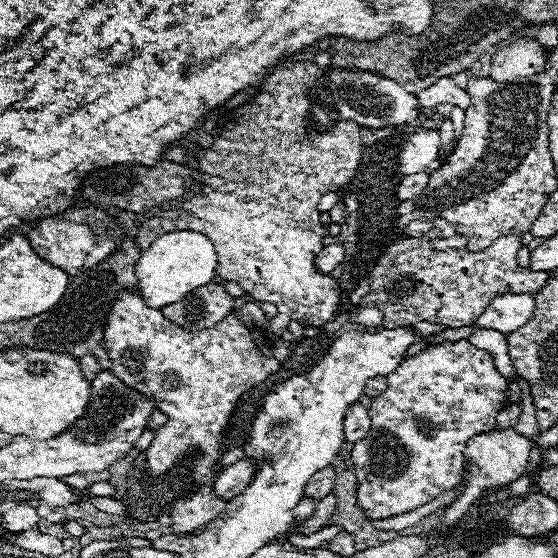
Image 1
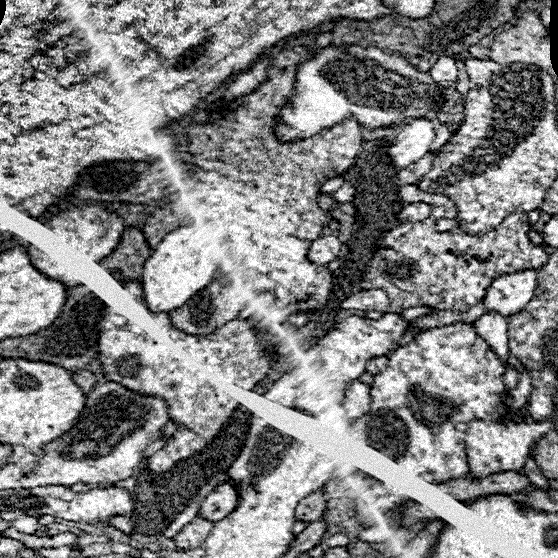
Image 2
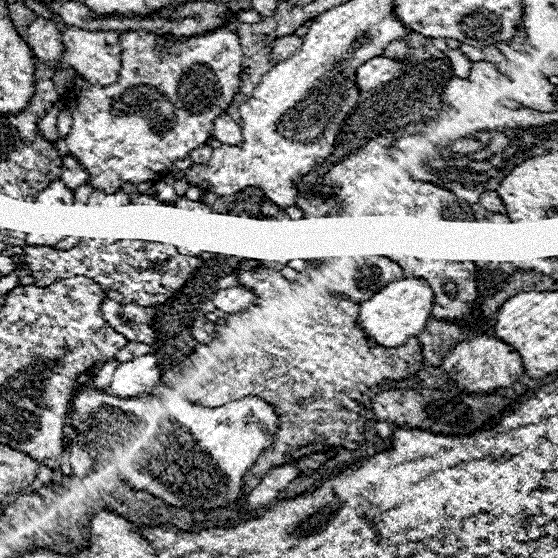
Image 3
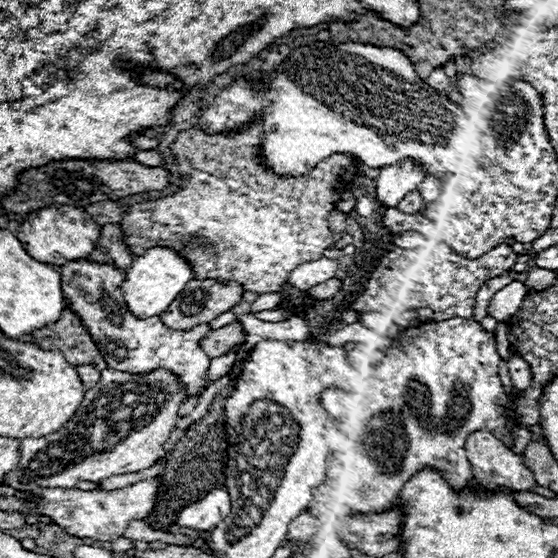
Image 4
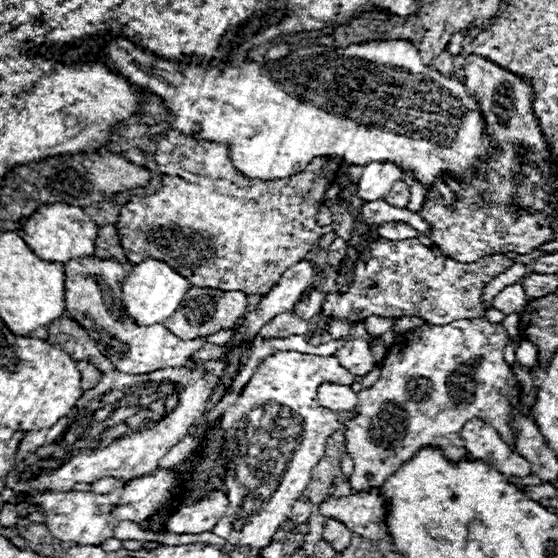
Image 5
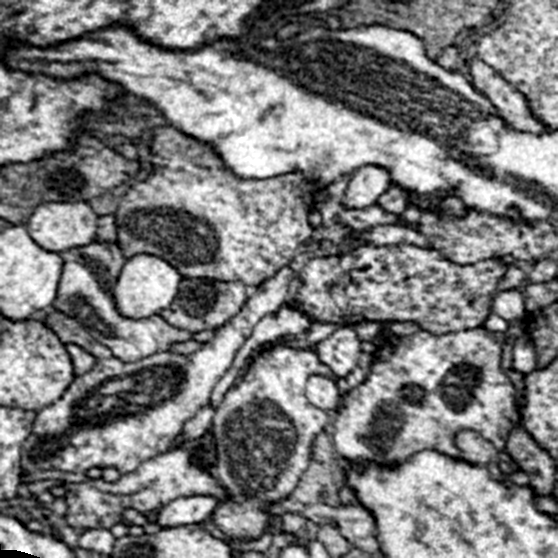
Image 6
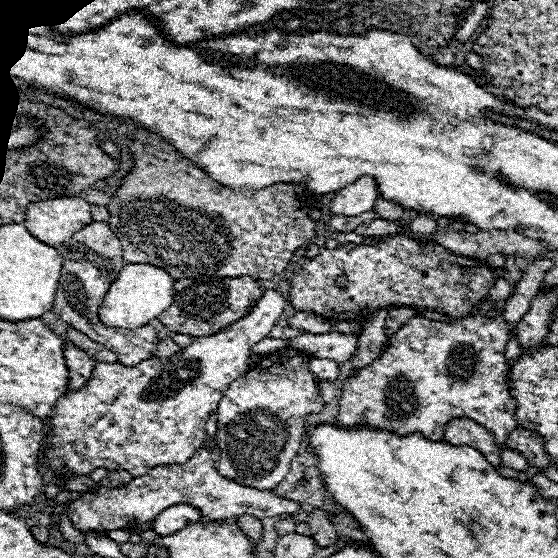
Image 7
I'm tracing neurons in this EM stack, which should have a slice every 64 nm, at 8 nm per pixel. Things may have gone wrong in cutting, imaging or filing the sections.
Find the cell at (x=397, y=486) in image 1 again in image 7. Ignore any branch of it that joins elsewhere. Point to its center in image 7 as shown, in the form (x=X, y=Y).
(x=433, y=372)

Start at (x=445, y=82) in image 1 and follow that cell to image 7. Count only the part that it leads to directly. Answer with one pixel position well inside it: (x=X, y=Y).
(x=443, y=57)

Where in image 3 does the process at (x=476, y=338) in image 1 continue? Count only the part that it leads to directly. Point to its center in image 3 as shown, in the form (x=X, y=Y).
(x=71, y=176)

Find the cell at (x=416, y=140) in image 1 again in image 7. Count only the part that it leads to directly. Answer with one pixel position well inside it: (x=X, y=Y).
(x=360, y=198)

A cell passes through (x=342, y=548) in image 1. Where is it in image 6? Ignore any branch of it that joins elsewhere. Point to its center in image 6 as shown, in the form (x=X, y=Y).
(x=336, y=546)

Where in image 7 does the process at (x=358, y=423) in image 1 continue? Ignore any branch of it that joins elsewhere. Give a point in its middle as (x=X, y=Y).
(x=324, y=369)

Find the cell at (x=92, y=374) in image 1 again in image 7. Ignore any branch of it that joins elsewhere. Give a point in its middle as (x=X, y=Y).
(x=81, y=365)

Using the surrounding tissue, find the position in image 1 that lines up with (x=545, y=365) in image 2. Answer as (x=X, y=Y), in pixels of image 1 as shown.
(x=547, y=374)

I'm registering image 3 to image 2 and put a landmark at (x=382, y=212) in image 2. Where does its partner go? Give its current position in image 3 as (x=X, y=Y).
(x=164, y=322)

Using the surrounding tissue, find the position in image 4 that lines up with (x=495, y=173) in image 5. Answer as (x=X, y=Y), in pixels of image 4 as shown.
(x=501, y=169)

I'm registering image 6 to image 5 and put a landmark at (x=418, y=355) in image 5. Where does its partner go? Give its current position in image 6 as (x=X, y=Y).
(x=409, y=364)

